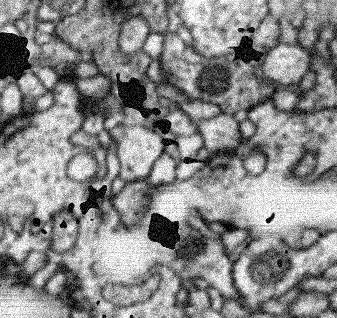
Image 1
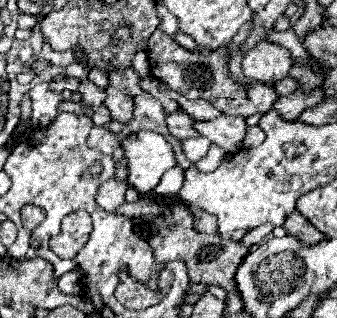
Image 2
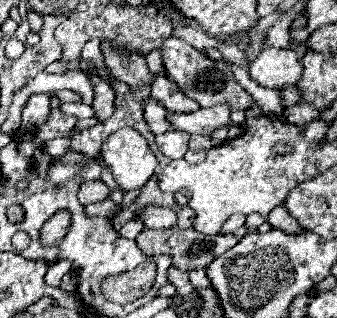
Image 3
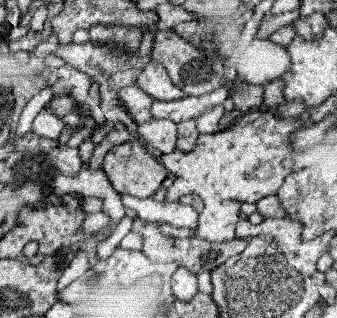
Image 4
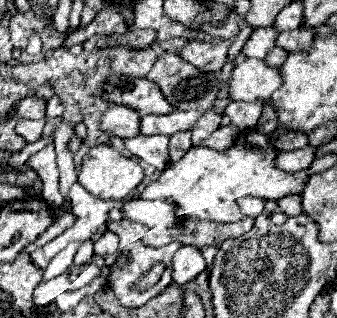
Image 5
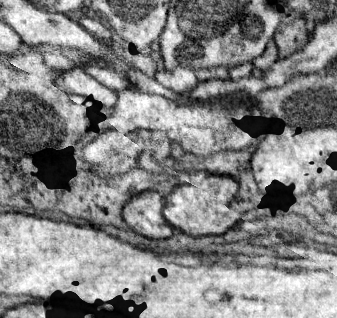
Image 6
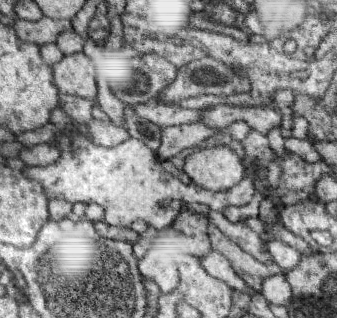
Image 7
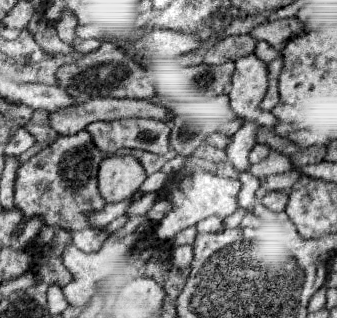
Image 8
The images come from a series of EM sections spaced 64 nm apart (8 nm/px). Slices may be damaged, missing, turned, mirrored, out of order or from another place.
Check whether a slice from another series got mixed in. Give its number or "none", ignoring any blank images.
6

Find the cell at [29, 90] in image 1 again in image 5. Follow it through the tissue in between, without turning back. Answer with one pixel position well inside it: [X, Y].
[32, 131]

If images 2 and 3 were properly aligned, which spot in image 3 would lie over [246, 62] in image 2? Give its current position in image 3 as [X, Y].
[260, 66]

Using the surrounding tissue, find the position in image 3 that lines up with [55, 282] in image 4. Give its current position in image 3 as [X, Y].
[46, 273]

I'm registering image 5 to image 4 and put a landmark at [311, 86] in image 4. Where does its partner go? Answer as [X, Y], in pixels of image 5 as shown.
[307, 103]

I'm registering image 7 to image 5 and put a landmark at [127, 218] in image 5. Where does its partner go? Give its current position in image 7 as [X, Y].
[196, 210]

